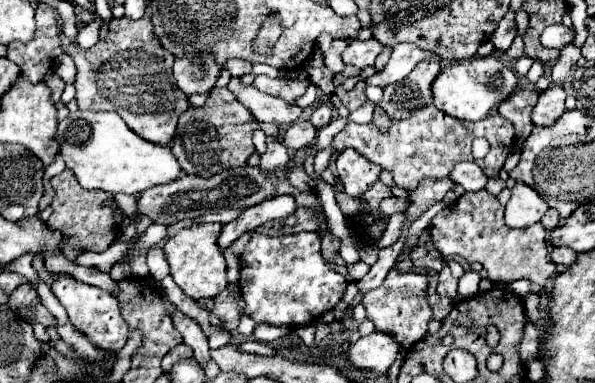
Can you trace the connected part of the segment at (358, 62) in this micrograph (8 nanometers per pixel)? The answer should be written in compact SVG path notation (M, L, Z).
M350 40L348 48L342 54L344 64L352 64L356 68L374 66L376 56L382 52L382 44L378 40Z

